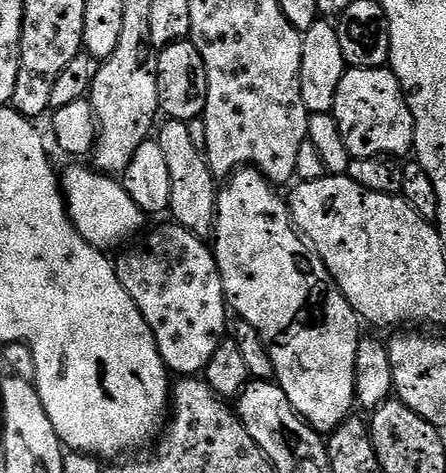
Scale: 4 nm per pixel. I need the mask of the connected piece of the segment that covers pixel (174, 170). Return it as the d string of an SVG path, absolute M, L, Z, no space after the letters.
M169 119L163 123L156 132L155 142L167 156L167 169L171 172L171 201L168 214L173 215L172 222L176 226L187 229L195 237L208 240L214 234L217 225L219 180L211 173L209 163L205 160L205 152L195 146L189 124L180 123L177 119Z

